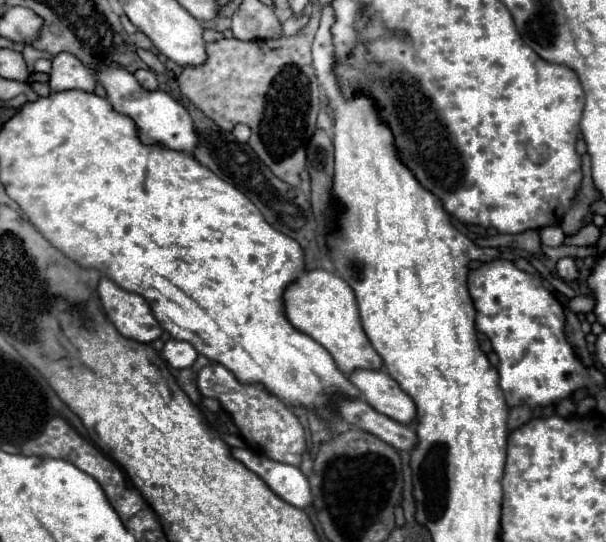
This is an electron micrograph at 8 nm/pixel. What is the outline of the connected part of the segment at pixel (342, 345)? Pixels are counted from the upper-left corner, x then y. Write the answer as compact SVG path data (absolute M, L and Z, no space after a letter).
M325 269L303 271L293 283L287 285L283 293L285 317L289 323L323 345L335 359L339 371L345 375L355 369L383 369L383 361L377 351L371 347L359 319L359 309L353 289L335 273Z

